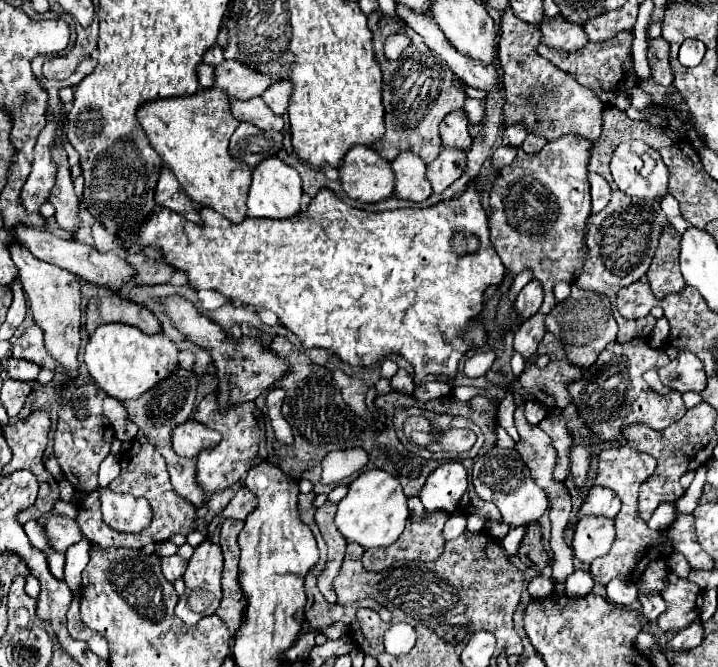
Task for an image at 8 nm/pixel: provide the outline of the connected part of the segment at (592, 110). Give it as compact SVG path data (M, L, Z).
M511 10L503 14L499 60L505 70L505 124L509 126L521 122L529 132L541 134L549 140L555 140L561 134L579 134L587 140L597 140L601 134L603 102L599 102L591 90L579 86L575 78L569 78L551 62L541 58L535 50L539 42L541 32L537 32L537 26L519 20Z

